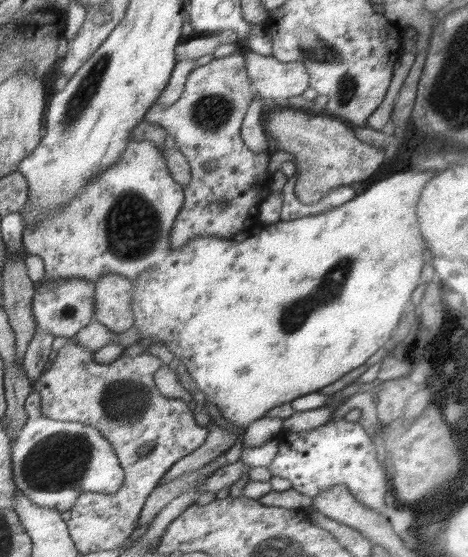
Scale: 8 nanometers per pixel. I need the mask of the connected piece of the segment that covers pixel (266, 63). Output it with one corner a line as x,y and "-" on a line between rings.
248,52
246,56
246,74
250,76
254,96
264,100
284,100
290,96
302,96
310,82
310,76
304,64
284,64
274,56
260,56

